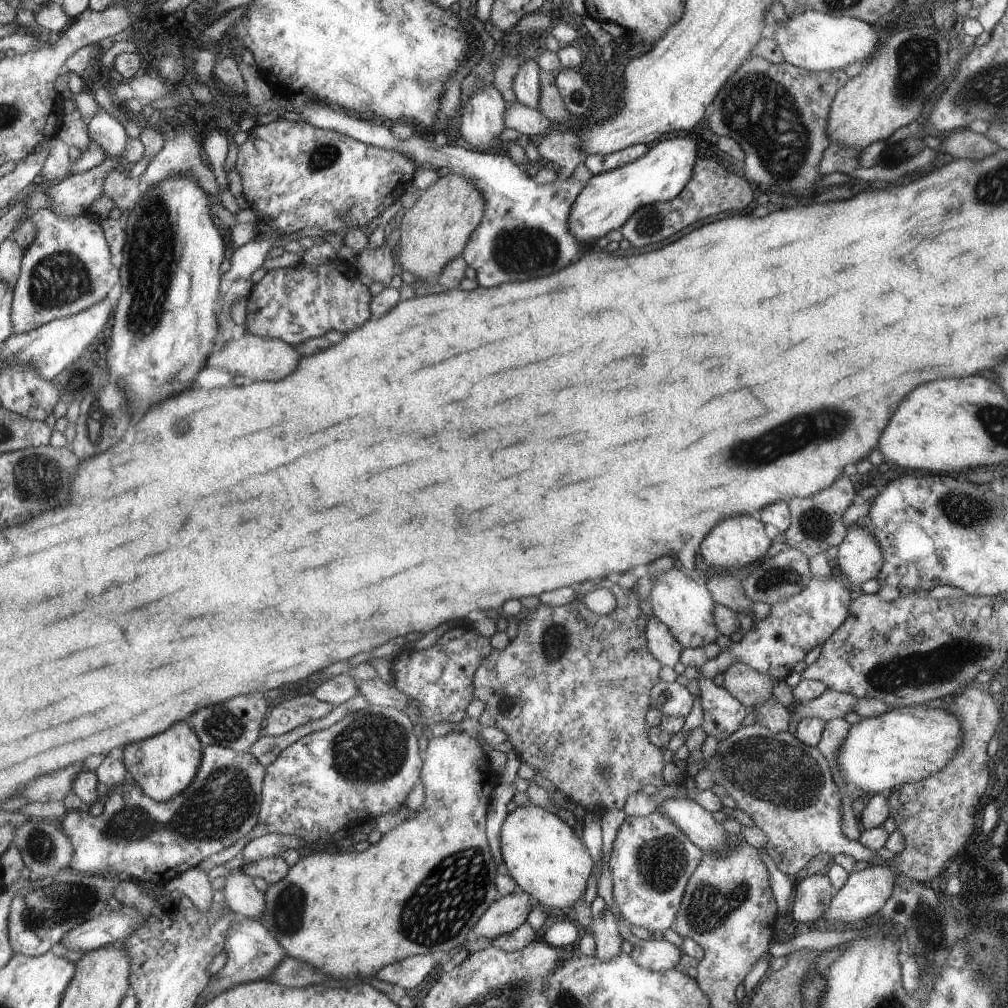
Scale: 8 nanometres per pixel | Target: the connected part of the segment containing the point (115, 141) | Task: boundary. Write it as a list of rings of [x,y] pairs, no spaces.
[[[99,109],[98,114],[87,123],[87,129],[91,140],[100,145],[105,156],[110,156],[115,165],[120,163],[118,158],[122,158],[128,142],[124,126],[110,113]]]

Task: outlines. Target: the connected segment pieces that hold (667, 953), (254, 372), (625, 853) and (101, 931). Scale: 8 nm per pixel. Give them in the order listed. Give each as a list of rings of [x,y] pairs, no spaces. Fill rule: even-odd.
[[[633,934],[629,936],[628,942],[632,944],[633,949],[629,955],[633,958],[633,961],[643,969],[652,972],[674,969],[682,954],[682,950],[667,938],[657,941],[639,938]]]
[[[245,332],[242,337],[234,340],[220,342],[215,346],[207,360],[207,366],[220,367],[229,370],[235,377],[248,376],[254,380],[284,380],[288,374],[292,374],[298,366],[300,354],[294,345],[280,339],[267,339]]]
[[[658,810],[637,817],[627,816],[612,844],[609,870],[613,880],[613,897],[630,926],[651,933],[672,928],[684,902],[690,876],[705,853],[682,832],[678,825]]]
[[[126,905],[121,910],[112,911],[109,907],[100,913],[94,920],[87,920],[64,934],[61,942],[67,949],[87,953],[88,951],[105,947],[106,945],[122,945],[124,939],[137,931],[144,923],[149,922],[149,914],[143,917],[137,910]]]

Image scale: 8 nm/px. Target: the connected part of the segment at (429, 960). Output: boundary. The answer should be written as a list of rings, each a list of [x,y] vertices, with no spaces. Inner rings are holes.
[[[432,955],[408,957],[381,968],[376,977],[394,986],[402,986],[405,990],[414,990],[436,968],[437,964]]]

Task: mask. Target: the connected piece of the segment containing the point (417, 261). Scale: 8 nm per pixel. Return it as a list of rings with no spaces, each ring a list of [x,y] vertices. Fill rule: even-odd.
[[[446,170],[442,176],[432,187],[419,192],[415,205],[404,214],[399,225],[401,237],[395,260],[402,271],[414,274],[419,283],[438,283],[445,266],[464,252],[472,238],[470,234],[480,226],[485,212],[484,194],[472,181]]]

